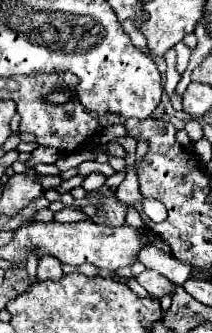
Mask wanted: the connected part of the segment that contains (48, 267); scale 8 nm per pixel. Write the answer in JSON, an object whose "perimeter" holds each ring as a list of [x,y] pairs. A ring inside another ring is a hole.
{"perimeter":[[[41,258],[37,266],[37,278],[39,280],[59,280],[63,276],[61,262],[55,258]]]}

